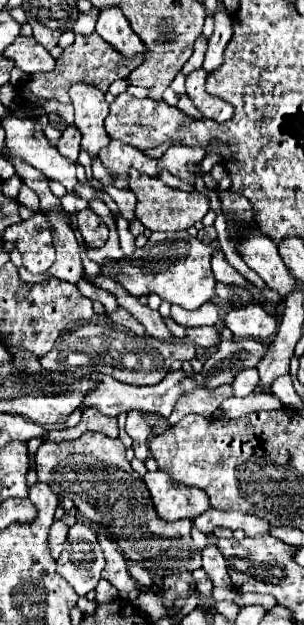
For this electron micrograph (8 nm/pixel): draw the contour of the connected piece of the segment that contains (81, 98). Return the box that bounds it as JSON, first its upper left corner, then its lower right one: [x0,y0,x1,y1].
[69,82,109,154]

